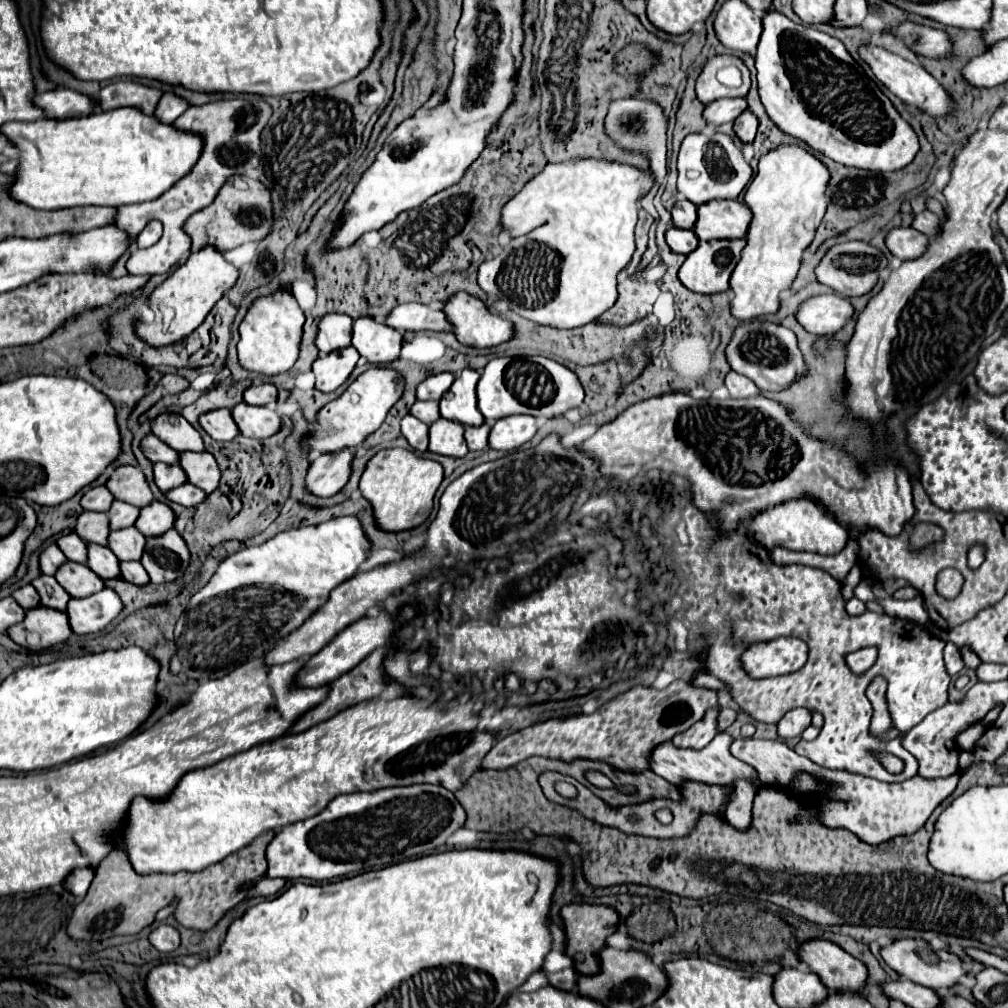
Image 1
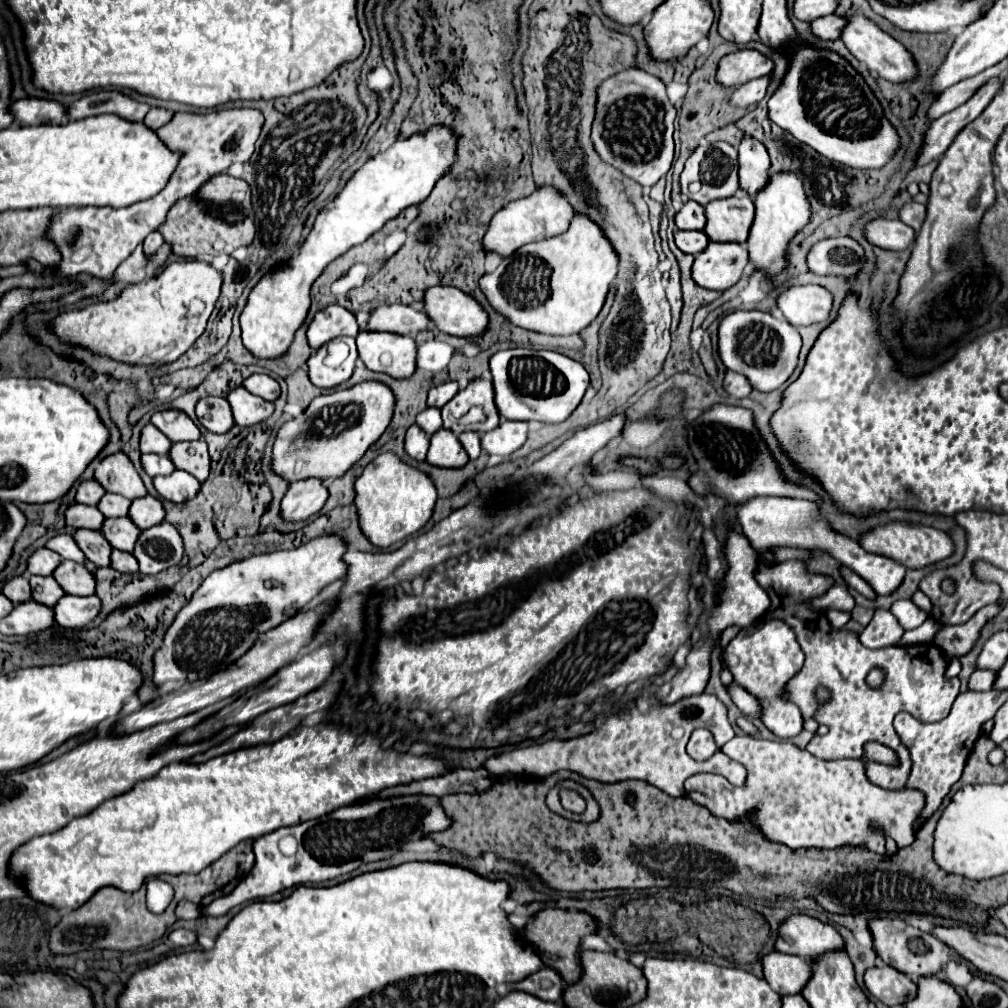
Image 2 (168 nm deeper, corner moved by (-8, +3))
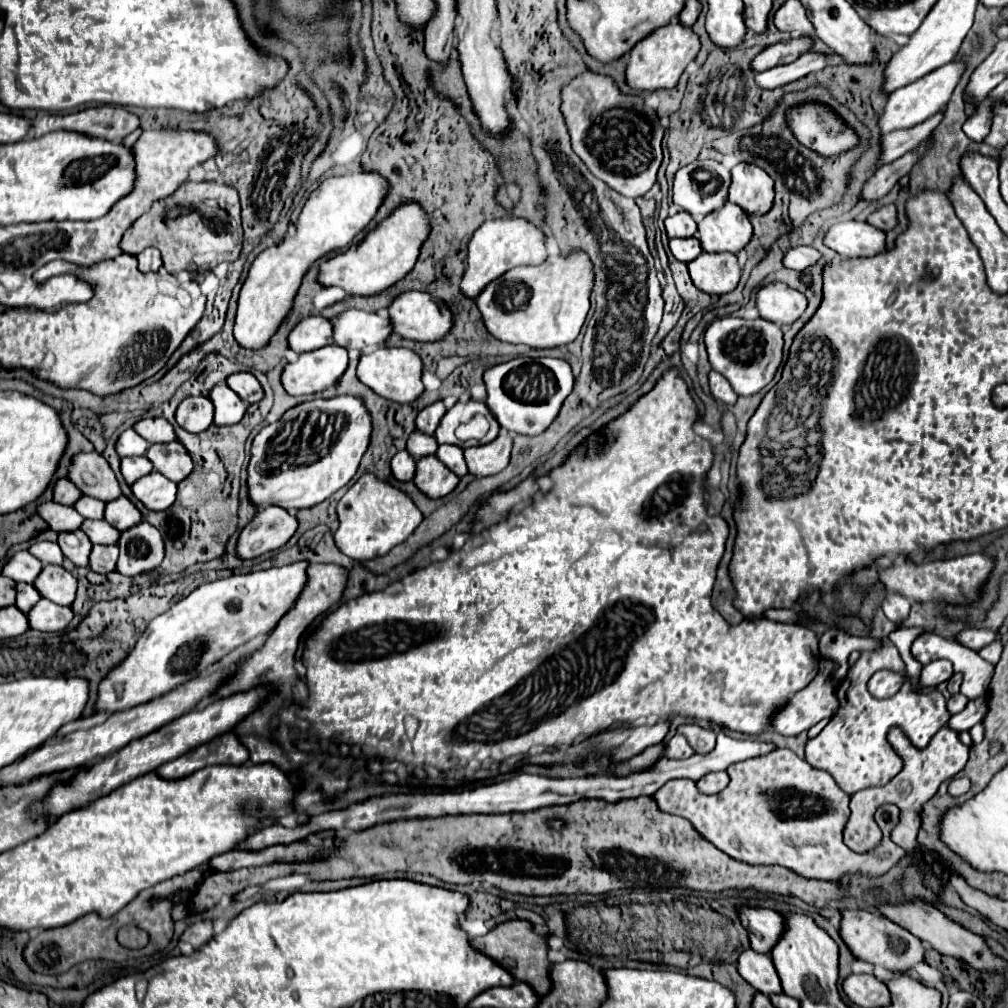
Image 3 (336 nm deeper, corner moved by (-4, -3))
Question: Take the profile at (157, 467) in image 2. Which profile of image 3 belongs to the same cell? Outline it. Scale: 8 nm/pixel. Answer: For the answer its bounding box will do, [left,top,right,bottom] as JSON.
[120,456,152,484]

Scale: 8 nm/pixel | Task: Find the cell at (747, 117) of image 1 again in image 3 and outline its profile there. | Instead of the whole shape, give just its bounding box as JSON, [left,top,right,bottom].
[728,164,774,216]

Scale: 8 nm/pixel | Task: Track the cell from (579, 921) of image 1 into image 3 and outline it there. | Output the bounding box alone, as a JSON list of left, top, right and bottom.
[470,920,552,996]

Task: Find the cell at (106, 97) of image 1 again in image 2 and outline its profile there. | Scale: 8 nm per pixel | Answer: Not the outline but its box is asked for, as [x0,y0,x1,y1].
[68,90,150,120]

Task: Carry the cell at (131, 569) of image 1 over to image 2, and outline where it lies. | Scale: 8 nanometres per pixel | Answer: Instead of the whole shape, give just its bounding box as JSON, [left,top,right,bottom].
[110,550,138,574]

